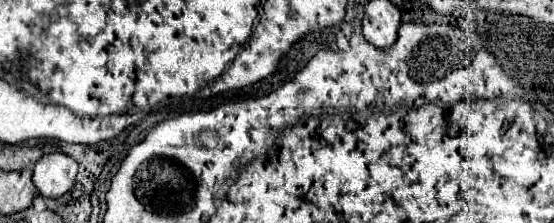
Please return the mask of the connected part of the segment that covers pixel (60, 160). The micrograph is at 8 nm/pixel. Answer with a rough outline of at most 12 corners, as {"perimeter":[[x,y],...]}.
{"perimeter":[[62,152],[36,162],[40,196],[60,198],[74,186],[78,164]]}

